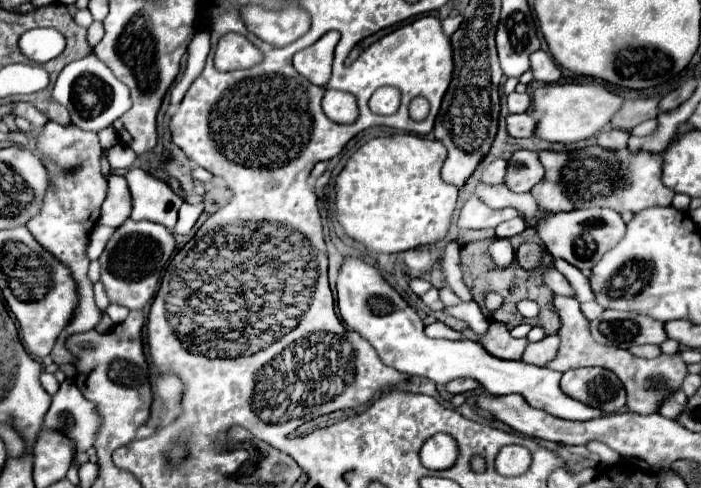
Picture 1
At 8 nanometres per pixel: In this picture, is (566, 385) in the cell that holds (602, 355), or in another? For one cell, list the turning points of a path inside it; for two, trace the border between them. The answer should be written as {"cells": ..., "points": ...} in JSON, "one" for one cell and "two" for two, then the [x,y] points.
{"cells":"two","points":[[562,374],[576,368],[590,366],[609,369],[623,382],[627,392],[626,409]]}

